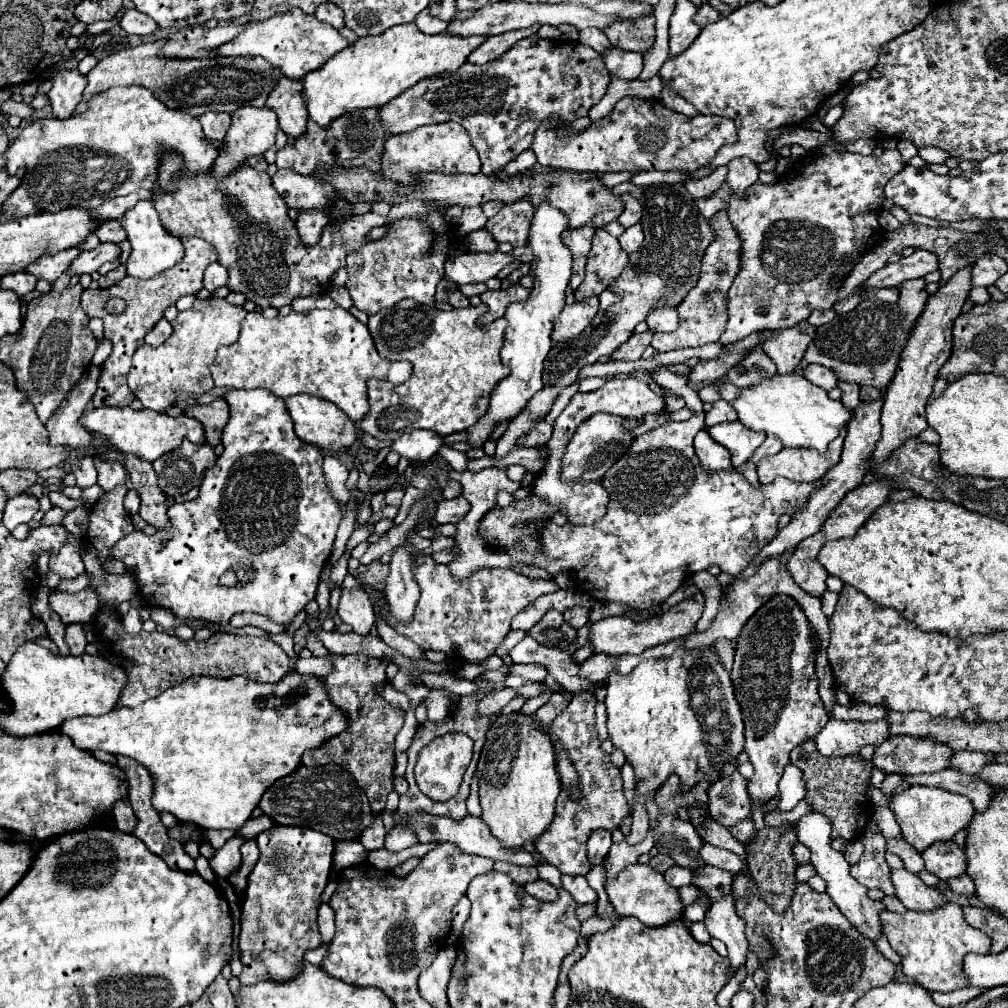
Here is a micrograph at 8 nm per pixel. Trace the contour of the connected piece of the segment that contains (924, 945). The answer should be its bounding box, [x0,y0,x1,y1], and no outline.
[880,902,990,992]

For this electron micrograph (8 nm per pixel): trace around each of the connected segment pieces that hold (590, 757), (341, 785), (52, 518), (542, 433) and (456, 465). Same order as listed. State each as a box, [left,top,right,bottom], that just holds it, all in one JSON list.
[[534,692,630,876],[258,762,384,840],[42,506,66,526],[520,420,552,448],[438,445,469,472]]

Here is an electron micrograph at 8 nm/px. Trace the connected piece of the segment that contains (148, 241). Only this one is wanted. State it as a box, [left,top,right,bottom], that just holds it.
[120,200,184,278]

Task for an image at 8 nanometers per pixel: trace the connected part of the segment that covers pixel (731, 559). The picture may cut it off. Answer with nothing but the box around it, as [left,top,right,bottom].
[506,366,818,610]

